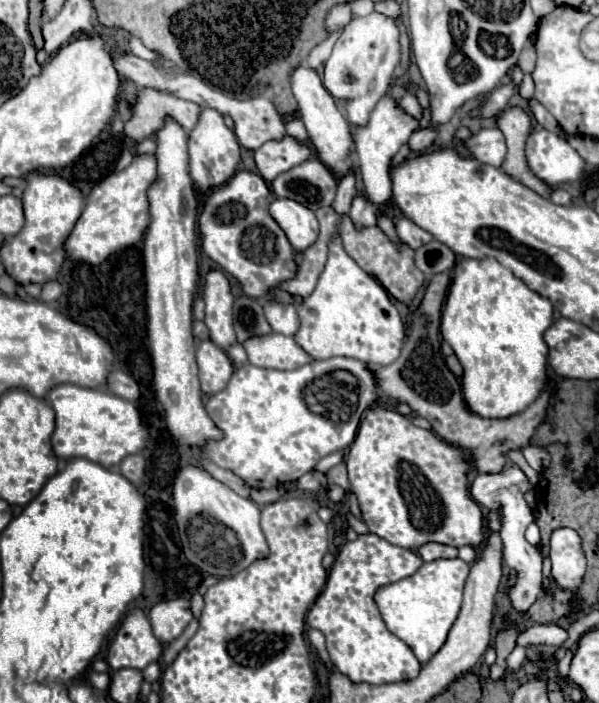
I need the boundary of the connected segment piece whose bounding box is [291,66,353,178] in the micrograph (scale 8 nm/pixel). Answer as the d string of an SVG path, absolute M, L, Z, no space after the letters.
M299 66L293 74L291 74L291 88L293 88L293 96L299 104L299 112L301 118L305 122L305 128L309 132L309 140L317 150L317 156L321 158L321 162L325 162L335 176L343 176L349 166L351 166L351 132L349 132L349 124L343 118L343 114L339 112L333 96L323 88L321 76L305 66Z

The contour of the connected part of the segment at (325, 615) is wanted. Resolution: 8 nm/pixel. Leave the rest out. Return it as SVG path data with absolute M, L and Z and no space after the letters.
M371 532L359 534L357 540L341 546L335 564L329 570L323 592L307 612L307 624L325 634L327 650L335 668L353 684L365 682L379 686L409 680L419 674L421 662L405 642L387 630L375 606L373 594L379 586L387 586L411 576L421 564L421 556L417 556L413 550L393 546Z

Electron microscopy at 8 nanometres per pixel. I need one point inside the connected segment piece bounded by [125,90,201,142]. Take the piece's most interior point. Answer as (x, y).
(152, 106)

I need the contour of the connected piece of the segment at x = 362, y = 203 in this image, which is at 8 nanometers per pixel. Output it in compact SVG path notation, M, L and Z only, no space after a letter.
M355 196L349 216L353 218L353 222L361 228L361 226L375 226L377 224L377 206L373 206L373 202L369 202L369 198L365 196Z

